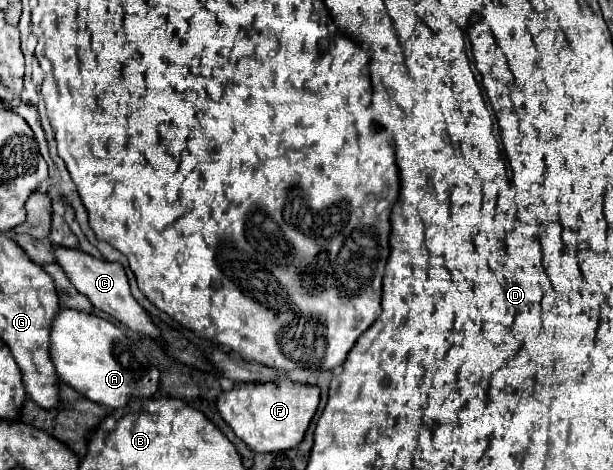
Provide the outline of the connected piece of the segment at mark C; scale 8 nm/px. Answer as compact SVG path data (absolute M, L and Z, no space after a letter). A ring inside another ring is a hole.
M52 245L54 247L54 255L56 255L56 263L64 269L64 273L68 275L68 279L72 281L72 285L82 293L86 295L92 305L100 311L106 311L108 315L112 315L114 319L118 319L120 323L128 325L132 331L138 331L138 333L144 333L152 339L158 339L160 333L158 329L154 327L152 319L148 317L148 313L138 305L138 301L132 297L130 293L130 285L128 285L128 279L126 279L126 273L124 273L124 267L120 263L112 263L112 261L104 261L104 259L96 259L92 257L90 253L84 253L80 249L66 249L66 247L58 247L58 245Z

